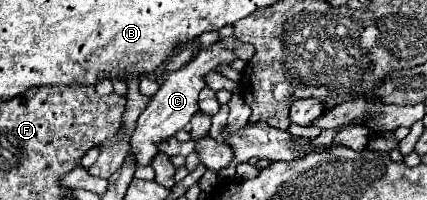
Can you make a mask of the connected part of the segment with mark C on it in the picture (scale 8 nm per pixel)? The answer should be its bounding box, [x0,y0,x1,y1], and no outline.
[130,43,236,167]

